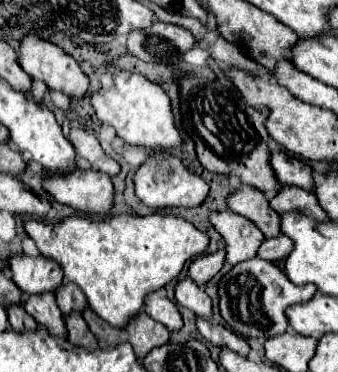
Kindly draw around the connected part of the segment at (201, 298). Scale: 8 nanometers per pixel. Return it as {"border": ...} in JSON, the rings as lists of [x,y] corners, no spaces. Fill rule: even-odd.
{"border":[[[189,278],[183,280],[183,282],[179,282],[175,286],[175,300],[181,306],[189,308],[199,318],[211,318],[213,316],[211,298],[207,296],[207,292],[201,286],[197,286],[195,282],[191,282]]]}

